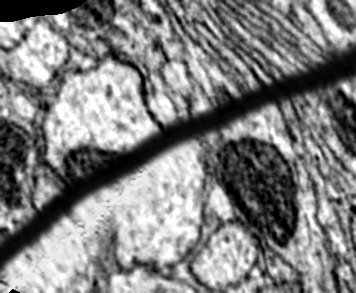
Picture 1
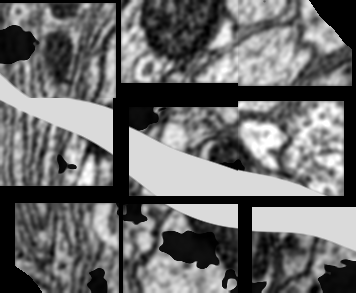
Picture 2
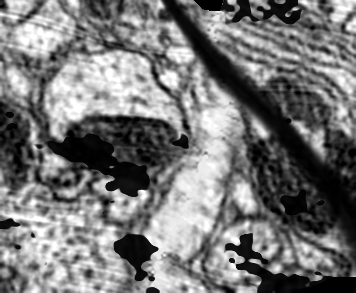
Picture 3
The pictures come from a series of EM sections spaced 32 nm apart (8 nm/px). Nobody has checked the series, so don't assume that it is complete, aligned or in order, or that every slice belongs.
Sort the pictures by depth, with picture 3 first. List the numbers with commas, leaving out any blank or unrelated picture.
3, 1, 2

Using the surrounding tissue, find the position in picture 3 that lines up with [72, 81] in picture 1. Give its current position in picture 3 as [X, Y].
[75, 59]

